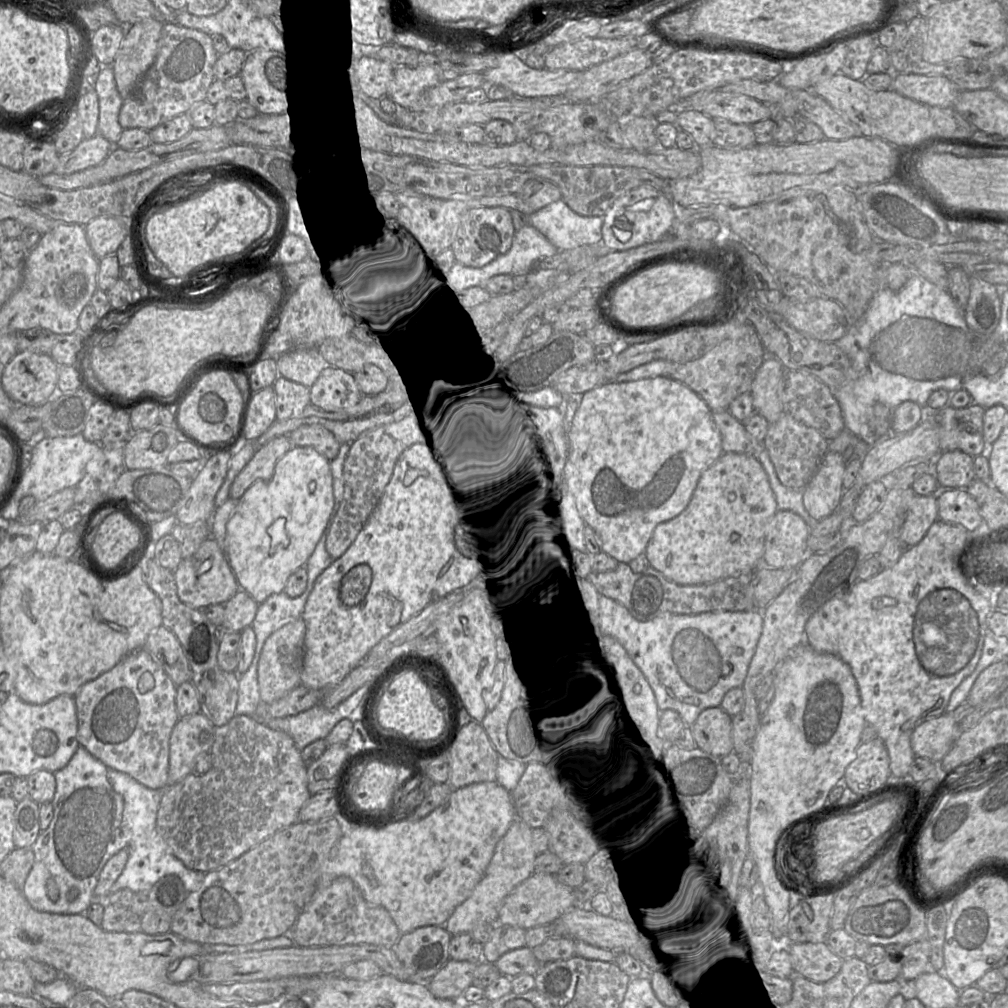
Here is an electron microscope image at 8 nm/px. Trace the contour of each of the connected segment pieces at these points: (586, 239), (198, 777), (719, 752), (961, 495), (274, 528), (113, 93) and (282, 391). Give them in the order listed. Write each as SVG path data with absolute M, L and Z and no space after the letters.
M561 199L527 216L526 223L538 230L558 252L602 241L603 217L579 215Z
M235 715L228 723L216 727L210 754L212 766L207 773L191 773L162 789L156 821L158 832L172 853L186 867L203 873L230 863L276 832L299 821L299 812L311 796L307 765L293 738L253 716Z
M721 707L703 710L689 729L696 747L718 758L730 754L733 751L731 720Z
M941 489L937 494L937 503L938 519L962 525L969 532L984 521L978 502L966 489Z
M293 446L273 466L269 475L257 480L243 495L239 507L228 525L227 560L234 570L240 590L246 591L259 603L263 603L269 596L288 587L289 579L304 564L309 563L322 535L327 528L335 506L334 479L331 462L312 446Z
M111 65L103 66L96 81L95 91L99 99L98 134L116 145L123 132L119 114L124 99L117 89Z
M285 377L274 382L277 397L278 419L300 414L311 401L311 389Z

